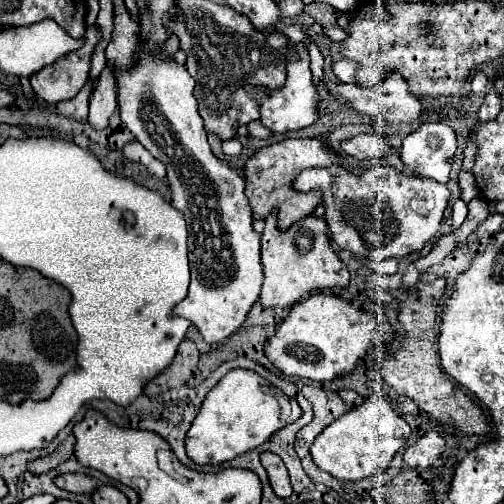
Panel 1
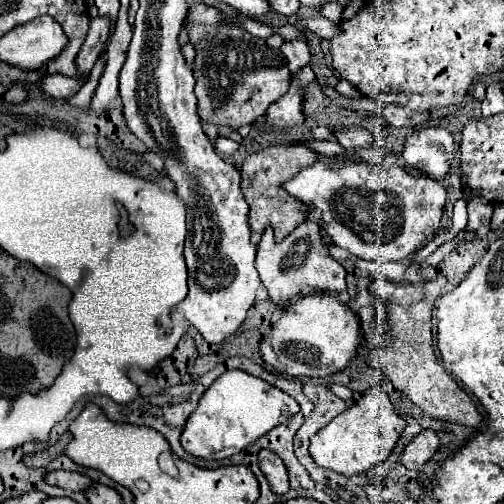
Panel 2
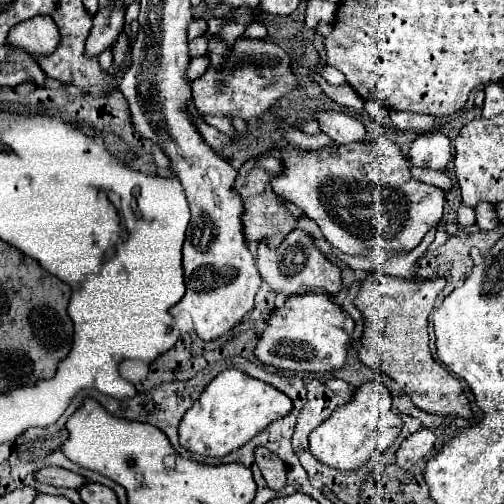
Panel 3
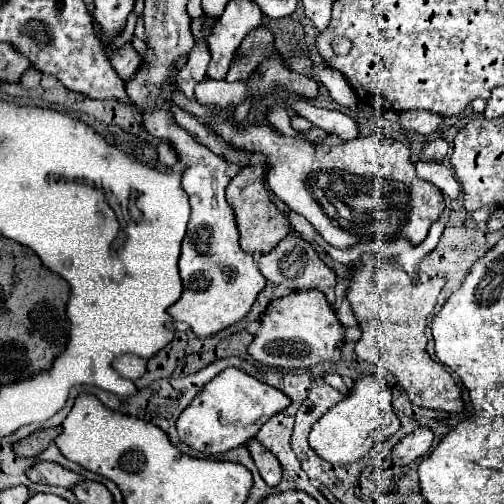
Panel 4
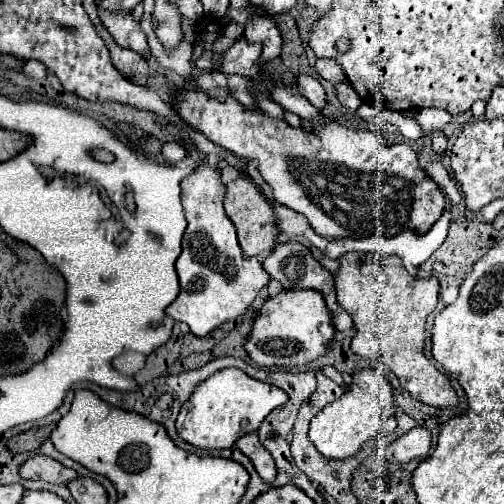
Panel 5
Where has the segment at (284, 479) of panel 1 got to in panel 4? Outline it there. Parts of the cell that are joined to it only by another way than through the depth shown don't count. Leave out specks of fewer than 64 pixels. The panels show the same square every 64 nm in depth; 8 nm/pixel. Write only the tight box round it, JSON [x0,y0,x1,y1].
[246,438,282,486]

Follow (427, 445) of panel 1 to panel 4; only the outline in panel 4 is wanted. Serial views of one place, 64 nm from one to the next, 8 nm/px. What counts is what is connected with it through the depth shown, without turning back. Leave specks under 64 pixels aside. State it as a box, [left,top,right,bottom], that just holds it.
[392,428,432,466]

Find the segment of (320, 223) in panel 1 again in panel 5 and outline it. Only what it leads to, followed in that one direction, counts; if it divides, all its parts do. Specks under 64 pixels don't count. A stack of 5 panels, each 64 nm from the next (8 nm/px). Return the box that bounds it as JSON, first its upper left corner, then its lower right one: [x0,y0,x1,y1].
[264,242,338,314]

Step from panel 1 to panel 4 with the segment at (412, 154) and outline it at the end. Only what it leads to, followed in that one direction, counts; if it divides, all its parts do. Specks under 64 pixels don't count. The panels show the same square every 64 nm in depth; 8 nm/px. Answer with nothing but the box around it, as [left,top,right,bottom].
[422,137,448,162]

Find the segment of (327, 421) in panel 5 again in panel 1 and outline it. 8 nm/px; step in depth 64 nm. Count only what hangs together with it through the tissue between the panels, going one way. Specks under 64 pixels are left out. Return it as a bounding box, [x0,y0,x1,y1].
[310,392,410,480]

